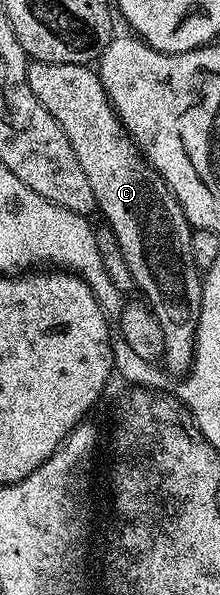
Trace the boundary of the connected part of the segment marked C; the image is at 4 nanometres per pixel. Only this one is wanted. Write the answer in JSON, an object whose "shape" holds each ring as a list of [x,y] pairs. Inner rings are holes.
{"shape":[[[29,62],[28,80],[34,97],[46,105],[50,117],[62,125],[78,165],[90,180],[90,189],[94,189],[96,206],[103,222],[113,231],[121,247],[122,256],[130,267],[130,273],[136,282],[139,294],[144,294],[147,306],[154,313],[158,325],[162,325],[164,338],[164,359],[169,372],[184,373],[191,368],[196,352],[196,330],[198,317],[202,309],[202,271],[192,260],[192,232],[188,218],[184,215],[180,202],[172,196],[168,184],[152,170],[142,158],[141,152],[134,146],[126,134],[121,122],[116,118],[115,110],[104,93],[100,76],[91,66],[83,63],[37,63]]]}

